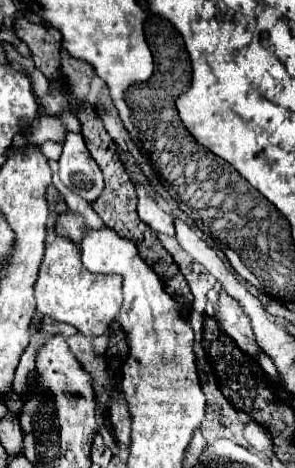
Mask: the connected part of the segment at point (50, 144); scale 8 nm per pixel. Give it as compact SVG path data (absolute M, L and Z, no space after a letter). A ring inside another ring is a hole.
M47 140L47 142L41 144L41 152L45 152L47 158L57 160L61 156L61 144L59 142L53 142L53 140Z

